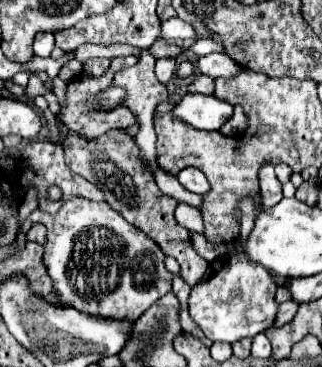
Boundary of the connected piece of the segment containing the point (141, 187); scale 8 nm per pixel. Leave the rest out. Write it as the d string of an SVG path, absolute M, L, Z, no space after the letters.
M111 129L107 135L101 135L99 139L95 139L95 143L97 143L95 159L89 157L89 161L87 161L87 139L85 139L85 135L79 135L75 131L67 131L67 135L63 139L67 167L73 173L91 181L93 185L97 185L105 193L105 201L117 213L121 213L129 223L133 223L147 237L151 237L163 249L165 255L175 257L179 261L181 277L185 279L185 283L191 285L191 287L197 285L203 279L209 263L201 255L197 255L195 249L191 247L191 233L175 221L173 213L175 213L175 207L177 207L179 201L173 199L173 197L167 197L165 193L159 191L155 177L153 177L153 169L143 161L137 145L127 147L127 155L123 155L119 159L107 159L107 137L133 137L133 135L129 135L123 129Z

